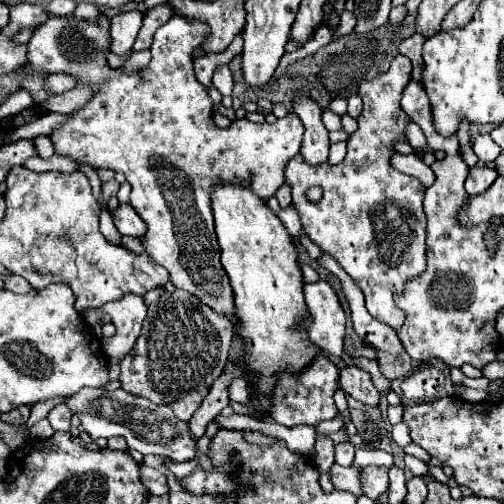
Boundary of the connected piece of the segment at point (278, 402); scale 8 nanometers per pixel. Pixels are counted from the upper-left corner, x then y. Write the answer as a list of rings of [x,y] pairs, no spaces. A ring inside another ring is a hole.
[[[323,354],[315,356],[315,360],[301,372],[283,370],[277,374],[277,382],[271,388],[269,416],[277,424],[283,424],[287,428],[293,428],[299,424],[315,426],[323,420],[333,420],[337,416],[337,408],[333,402],[333,392],[337,390],[337,382],[339,382],[339,368]]]

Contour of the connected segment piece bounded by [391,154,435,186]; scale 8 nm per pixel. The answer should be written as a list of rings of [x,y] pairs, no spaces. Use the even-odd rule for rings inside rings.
[[[395,154],[391,162],[399,172],[407,172],[407,174],[419,178],[425,186],[431,186],[435,182],[435,174],[433,174],[431,166],[427,166],[417,154],[405,154],[405,156]]]

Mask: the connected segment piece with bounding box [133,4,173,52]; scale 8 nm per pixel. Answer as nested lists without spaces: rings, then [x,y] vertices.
[[[161,4],[161,6],[151,8],[145,14],[145,20],[143,20],[143,26],[139,30],[139,36],[137,36],[137,42],[135,42],[133,50],[137,52],[137,50],[143,50],[143,48],[151,48],[157,28],[161,28],[171,16],[173,16],[173,8],[169,4]]]

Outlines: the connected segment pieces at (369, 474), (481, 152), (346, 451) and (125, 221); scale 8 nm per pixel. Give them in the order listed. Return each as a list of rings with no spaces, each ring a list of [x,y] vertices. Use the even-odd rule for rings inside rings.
[[[367,466],[361,468],[361,490],[367,498],[377,500],[383,492],[387,492],[387,468]]]
[[[479,134],[475,140],[473,140],[473,152],[477,154],[477,158],[485,164],[489,164],[489,156],[497,156],[501,152],[501,148],[491,140],[487,138],[487,134]]]
[[[341,442],[335,446],[335,462],[341,466],[351,466],[353,454],[355,454],[355,448],[351,442]]]
[[[119,204],[117,210],[113,210],[113,222],[117,230],[123,236],[133,236],[133,238],[143,238],[147,232],[147,224],[141,220],[141,216],[133,210],[131,204]]]

